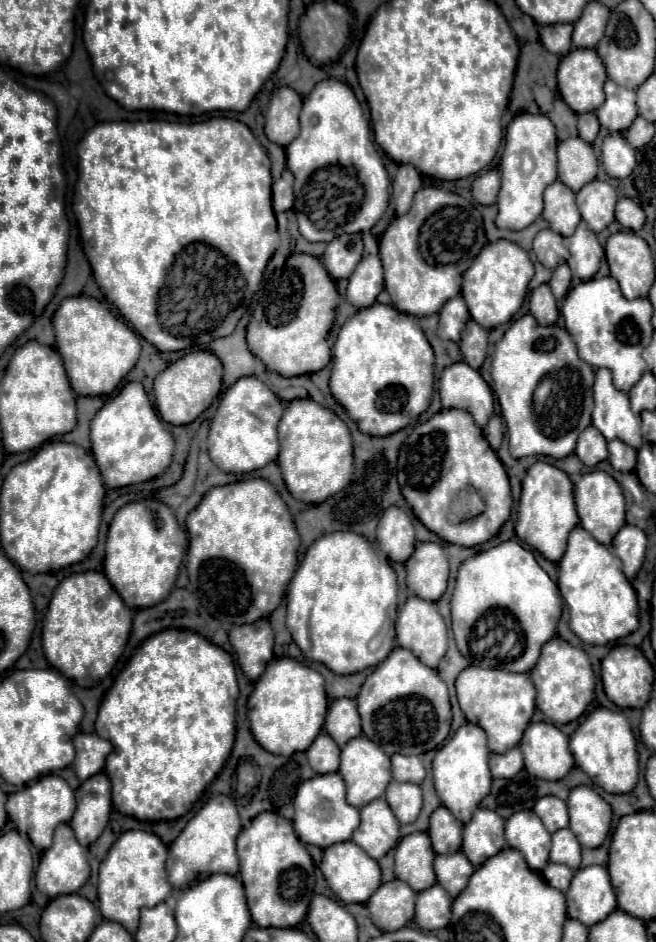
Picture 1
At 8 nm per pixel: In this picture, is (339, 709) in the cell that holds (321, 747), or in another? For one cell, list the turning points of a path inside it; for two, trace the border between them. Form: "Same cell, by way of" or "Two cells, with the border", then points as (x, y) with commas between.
Two cells, with the border (324, 730), (336, 741), (336, 744), (339, 744), (339, 747), (341, 749)

